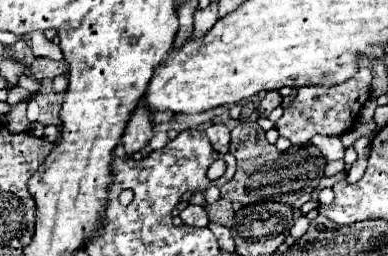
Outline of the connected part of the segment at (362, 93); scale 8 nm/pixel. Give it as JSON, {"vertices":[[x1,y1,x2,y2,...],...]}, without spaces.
{"vertices":[[360,56,360,68,352,80,336,86,304,86,298,88,296,98,284,110,282,118,276,122,280,136,288,138,292,144,308,144,314,134,344,134,358,122,358,112,370,96,370,80,372,80,372,64,366,56]]}

